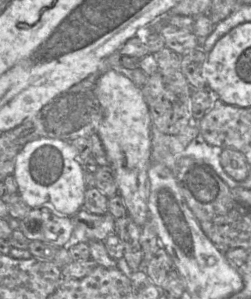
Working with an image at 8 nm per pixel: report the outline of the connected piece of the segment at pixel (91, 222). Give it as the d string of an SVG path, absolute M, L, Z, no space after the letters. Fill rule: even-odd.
M81 208L71 218L74 220L75 230L70 244L91 240L104 242L110 234L115 233L115 218L109 213L96 215Z

